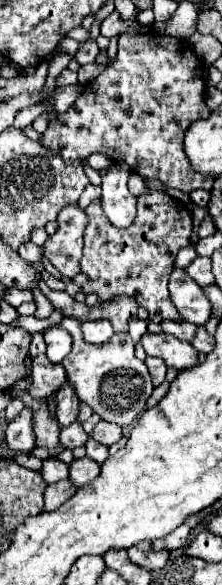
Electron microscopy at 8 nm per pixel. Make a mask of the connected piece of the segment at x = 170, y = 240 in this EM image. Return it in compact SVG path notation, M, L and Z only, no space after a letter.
M146 191L142 195L138 195L138 215L134 219L134 223L126 229L118 229L114 227L108 217L102 211L102 199L94 199L88 207L86 213L90 217L90 223L84 231L84 255L82 255L82 273L90 277L90 281L82 287L84 295L96 293L98 301L112 301L118 295L128 295L132 299L138 301L140 307L146 307L150 313L150 321L154 323L162 323L166 319L170 321L182 321L182 317L176 313L176 307L172 305L170 297L168 297L168 279L174 271L174 261L176 261L176 253L190 245L190 237L192 237L192 213L190 209L172 199L168 193L164 191Z

